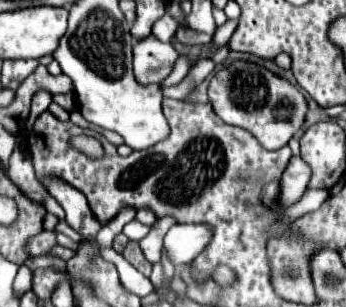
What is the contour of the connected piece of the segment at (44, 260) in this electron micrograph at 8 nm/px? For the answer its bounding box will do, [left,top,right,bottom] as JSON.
[24,256,66,270]

